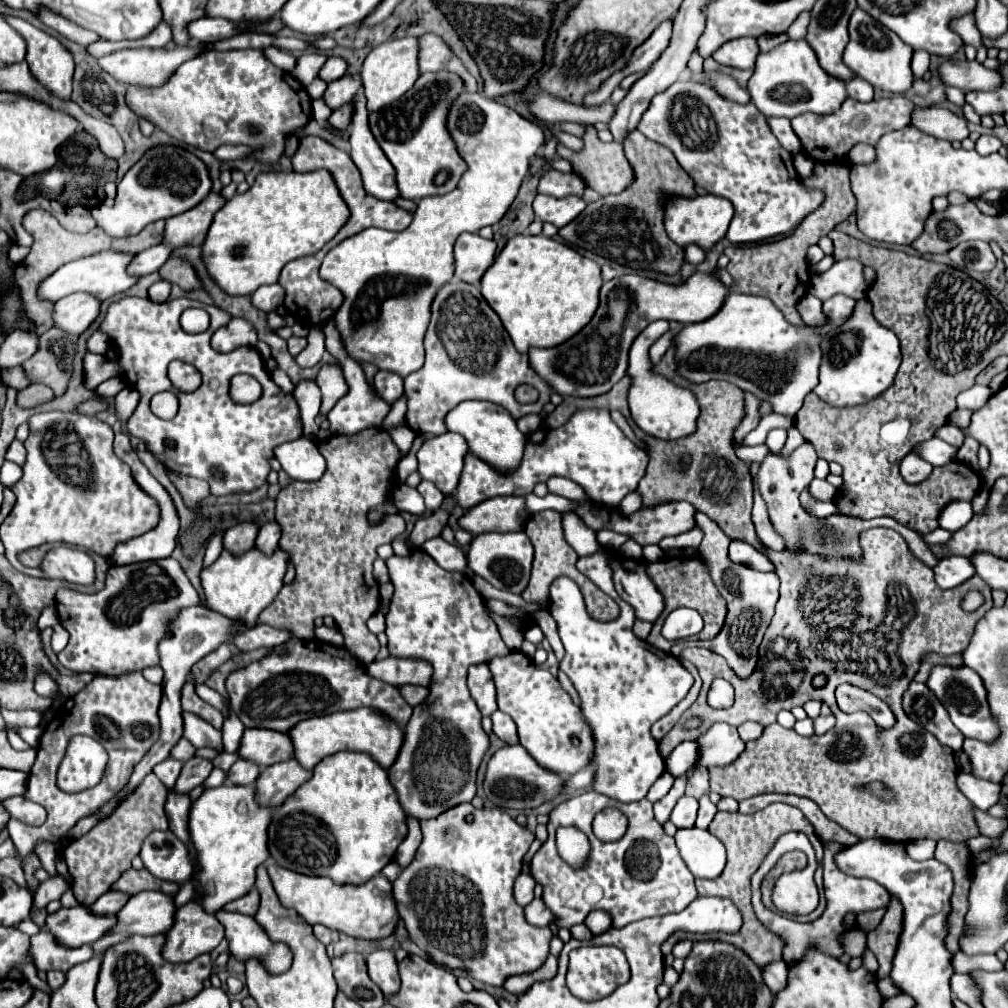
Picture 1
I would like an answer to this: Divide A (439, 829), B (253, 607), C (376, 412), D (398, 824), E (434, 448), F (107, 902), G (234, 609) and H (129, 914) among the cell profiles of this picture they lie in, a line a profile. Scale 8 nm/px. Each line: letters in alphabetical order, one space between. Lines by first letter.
A
B G
C
D
E
F
H

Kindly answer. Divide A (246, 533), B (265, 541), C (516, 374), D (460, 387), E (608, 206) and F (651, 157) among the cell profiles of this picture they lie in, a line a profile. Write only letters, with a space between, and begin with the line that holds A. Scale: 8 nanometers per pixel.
A
B
C D
E F

